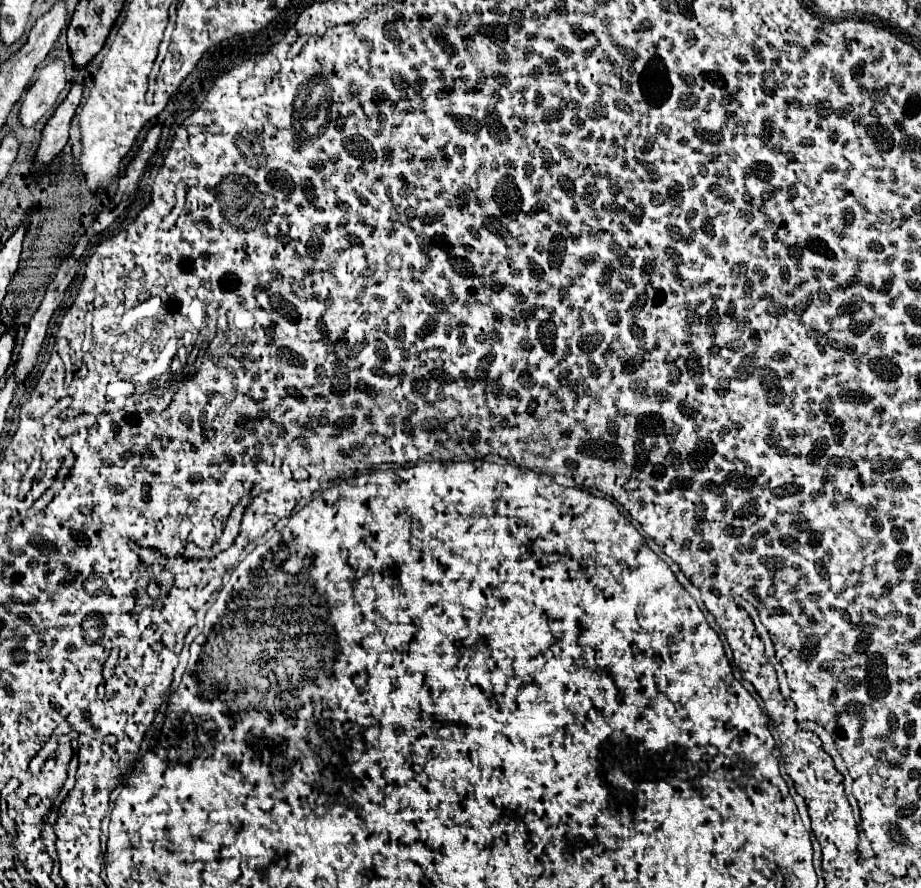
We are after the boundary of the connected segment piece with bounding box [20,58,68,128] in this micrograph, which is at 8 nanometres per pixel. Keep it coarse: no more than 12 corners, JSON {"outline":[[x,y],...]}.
{"outline":[[62,58],[44,66],[26,88],[20,120],[26,128],[54,108],[66,88]]}

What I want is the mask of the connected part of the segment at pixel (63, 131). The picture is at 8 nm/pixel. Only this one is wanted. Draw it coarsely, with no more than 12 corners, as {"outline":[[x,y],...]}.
{"outline":[[74,84],[42,130],[36,166],[66,146],[84,84]]}

